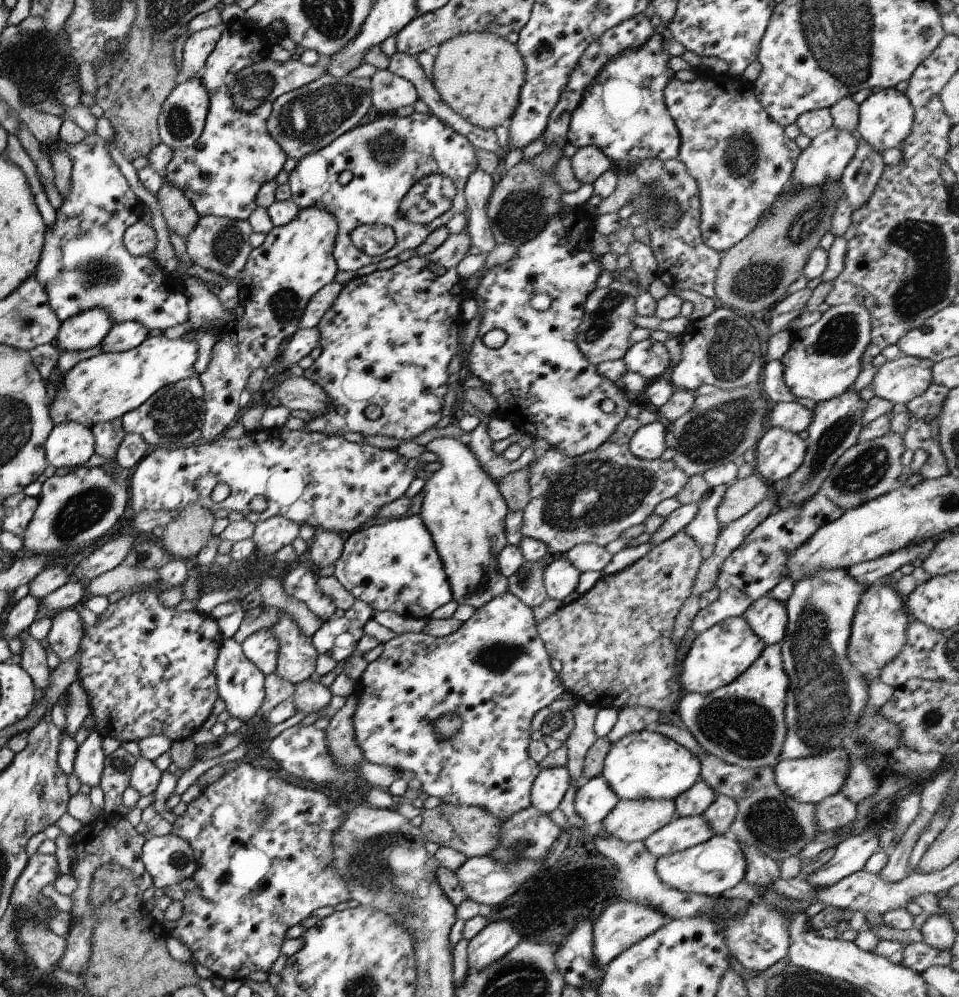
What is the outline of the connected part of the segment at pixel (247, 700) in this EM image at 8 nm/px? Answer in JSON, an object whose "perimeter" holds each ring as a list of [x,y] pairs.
{"perimeter":[[[224,639],[220,644],[214,662],[216,691],[230,716],[238,718],[247,726],[259,716],[260,702],[264,697],[264,674],[249,662],[241,652],[240,644],[233,639]]]}

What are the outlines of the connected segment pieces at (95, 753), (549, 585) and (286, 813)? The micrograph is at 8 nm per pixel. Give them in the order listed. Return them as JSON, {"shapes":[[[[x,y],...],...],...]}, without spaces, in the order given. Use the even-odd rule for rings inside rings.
{"shapes":[[[[90,732],[81,744],[77,745],[72,772],[79,778],[80,784],[91,787],[100,782],[104,761],[101,741],[101,735]]],[[[563,557],[552,561],[542,572],[546,596],[558,601],[571,594],[578,583],[580,572]]],[[[244,759],[237,768],[225,770],[223,777],[208,785],[201,796],[198,796],[193,802],[186,803],[185,812],[176,817],[176,821],[172,824],[171,833],[182,838],[191,847],[196,869],[189,878],[164,888],[163,895],[169,896],[172,901],[179,900],[183,906],[181,917],[176,920],[175,928],[167,930],[168,936],[177,936],[181,943],[190,950],[194,963],[205,966],[207,970],[211,970],[212,976],[222,978],[224,981],[243,980],[251,972],[268,973],[271,964],[280,955],[279,947],[288,928],[299,925],[299,922],[303,918],[307,918],[315,908],[333,907],[338,902],[350,900],[348,887],[332,868],[331,835],[343,822],[343,819],[344,812],[341,812],[322,791],[291,785],[289,782],[279,779],[275,774],[270,774],[263,769],[252,768],[247,759]]]]}

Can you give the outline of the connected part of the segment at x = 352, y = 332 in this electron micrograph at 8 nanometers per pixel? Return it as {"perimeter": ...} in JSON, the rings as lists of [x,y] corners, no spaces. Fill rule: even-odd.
{"perimeter":[[[463,229],[458,233],[449,233],[446,239],[436,247],[433,252],[420,256],[411,257],[405,261],[399,261],[394,266],[383,269],[375,270],[367,275],[356,275],[355,278],[350,279],[342,285],[340,293],[333,301],[333,304],[325,311],[325,314],[321,317],[321,320],[316,324],[320,337],[318,340],[321,351],[317,359],[315,359],[312,365],[303,371],[302,376],[311,380],[315,384],[318,384],[323,392],[327,394],[330,400],[330,409],[326,413],[316,414],[316,417],[305,423],[309,432],[325,433],[326,435],[337,435],[339,432],[351,431],[359,432],[363,437],[367,435],[387,435],[389,437],[398,438],[399,440],[411,440],[414,436],[421,434],[424,430],[435,426],[437,421],[447,411],[441,410],[440,405],[442,402],[450,401],[451,392],[449,385],[447,384],[447,364],[451,360],[451,356],[457,353],[457,331],[463,326],[463,321],[459,315],[459,305],[468,296],[463,288],[462,280],[456,273],[457,263],[463,258],[467,252],[467,249],[471,246],[470,238],[467,231]],[[432,262],[439,266],[443,266],[445,272],[440,276],[434,276],[427,268],[427,264]],[[373,404],[373,406],[379,406],[380,414],[378,418],[374,420],[367,419],[363,410]]]}

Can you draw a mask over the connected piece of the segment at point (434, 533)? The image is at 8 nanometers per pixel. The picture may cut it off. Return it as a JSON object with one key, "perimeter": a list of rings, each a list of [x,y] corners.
{"perimeter":[[[442,437],[429,441],[424,445],[424,450],[433,452],[437,456],[437,461],[433,466],[433,475],[424,482],[421,489],[424,494],[418,512],[419,518],[429,531],[434,549],[446,574],[452,599],[457,604],[469,604],[474,609],[479,608],[492,598],[508,592],[507,579],[497,568],[497,553],[507,545],[504,518],[508,510],[505,501],[501,498],[497,485],[480,467],[466,443]]]}

